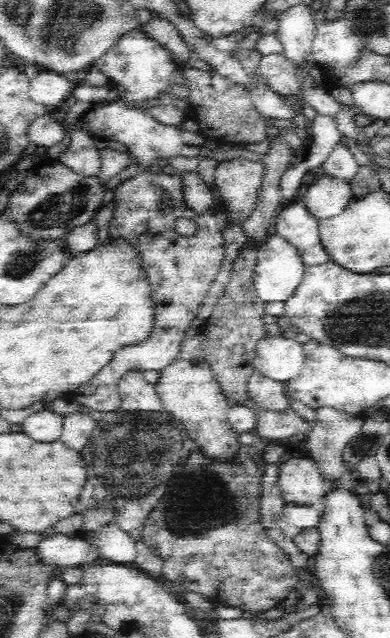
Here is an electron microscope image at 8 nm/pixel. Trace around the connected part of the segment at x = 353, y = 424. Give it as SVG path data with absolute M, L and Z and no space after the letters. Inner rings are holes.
M331 407L315 410L315 421L312 425L312 431L305 439L305 449L308 449L307 455L310 455L310 459L322 474L326 493L330 493L332 489L338 489L342 477L348 473L347 463L343 458L343 449L356 435L360 434L362 425L363 420L358 415L342 413L331 409Z

